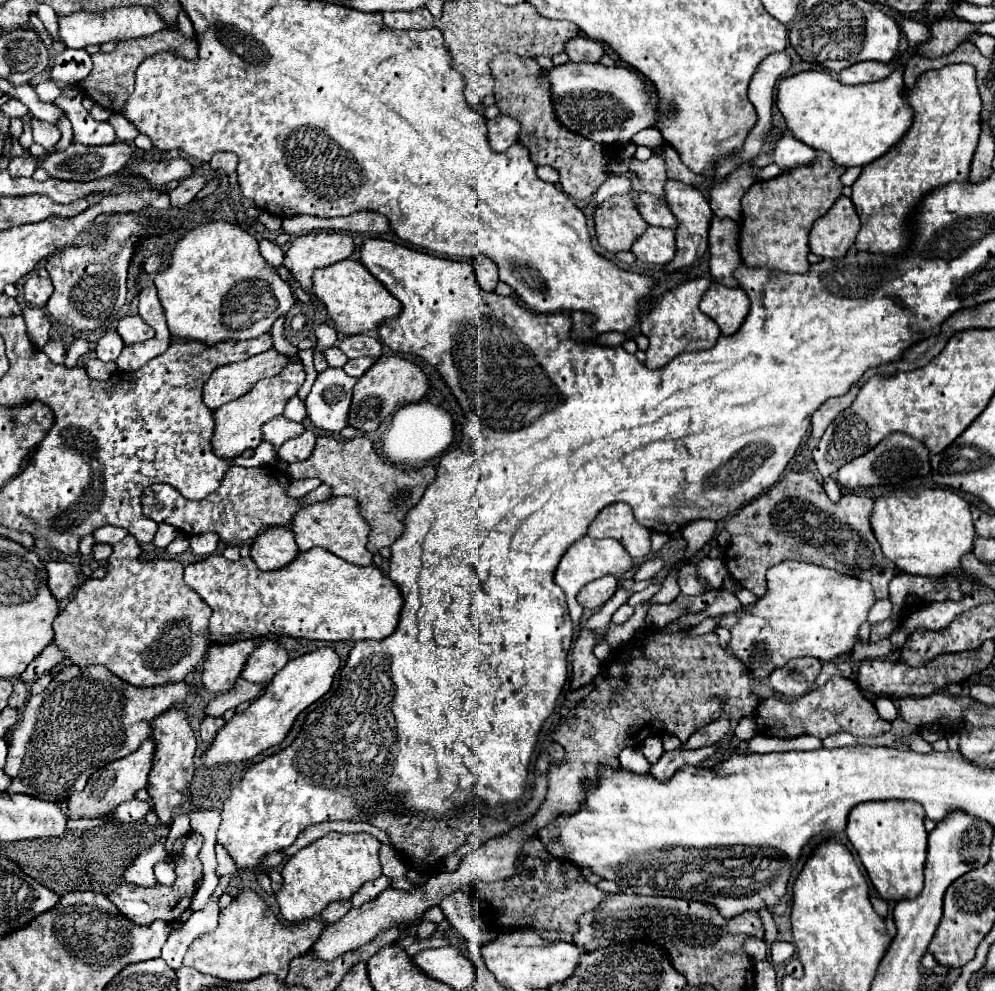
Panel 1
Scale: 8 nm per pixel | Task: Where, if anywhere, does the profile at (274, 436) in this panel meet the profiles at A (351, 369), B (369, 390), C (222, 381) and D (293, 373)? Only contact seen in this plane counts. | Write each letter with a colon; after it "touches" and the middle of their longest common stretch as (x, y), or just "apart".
A: apart
B: apart
C: apart
D: touches (264, 423)

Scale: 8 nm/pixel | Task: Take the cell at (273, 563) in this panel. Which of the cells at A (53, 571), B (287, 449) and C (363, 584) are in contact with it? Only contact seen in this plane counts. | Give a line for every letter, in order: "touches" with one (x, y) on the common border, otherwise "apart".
A: apart
B: apart
C: touches (272, 570)

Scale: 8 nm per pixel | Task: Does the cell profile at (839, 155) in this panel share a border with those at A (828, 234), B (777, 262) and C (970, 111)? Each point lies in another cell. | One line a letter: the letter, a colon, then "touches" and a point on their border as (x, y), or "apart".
A: apart
B: touches (831, 158)
C: touches (903, 136)

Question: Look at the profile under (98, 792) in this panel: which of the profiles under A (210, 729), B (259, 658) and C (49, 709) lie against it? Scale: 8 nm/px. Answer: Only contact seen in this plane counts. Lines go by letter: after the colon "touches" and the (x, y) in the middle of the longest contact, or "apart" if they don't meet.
A: apart
B: apart
C: touches (106, 765)

